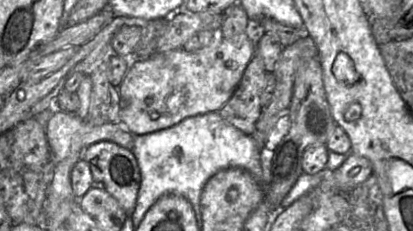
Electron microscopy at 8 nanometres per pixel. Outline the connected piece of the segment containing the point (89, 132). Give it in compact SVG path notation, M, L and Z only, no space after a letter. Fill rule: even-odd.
M55 110L45 126L52 162L58 163L71 153L79 153L99 141L111 141L132 151L134 135L118 123L92 125L76 114Z

